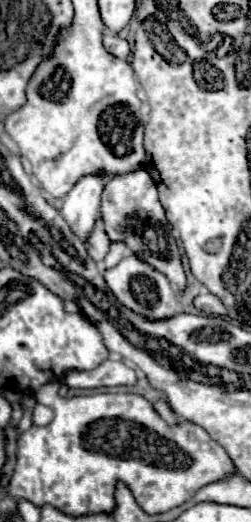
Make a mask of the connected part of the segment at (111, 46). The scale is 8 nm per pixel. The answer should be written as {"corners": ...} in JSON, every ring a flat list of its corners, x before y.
{"corners":[[104,34,104,48,114,54,116,58,128,58,130,56,130,46,126,40,118,38,116,34]]}

